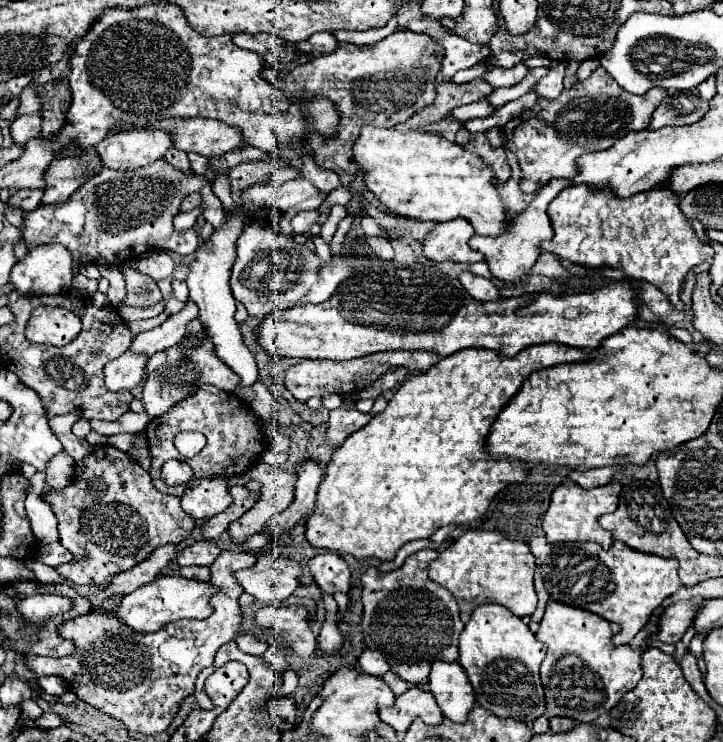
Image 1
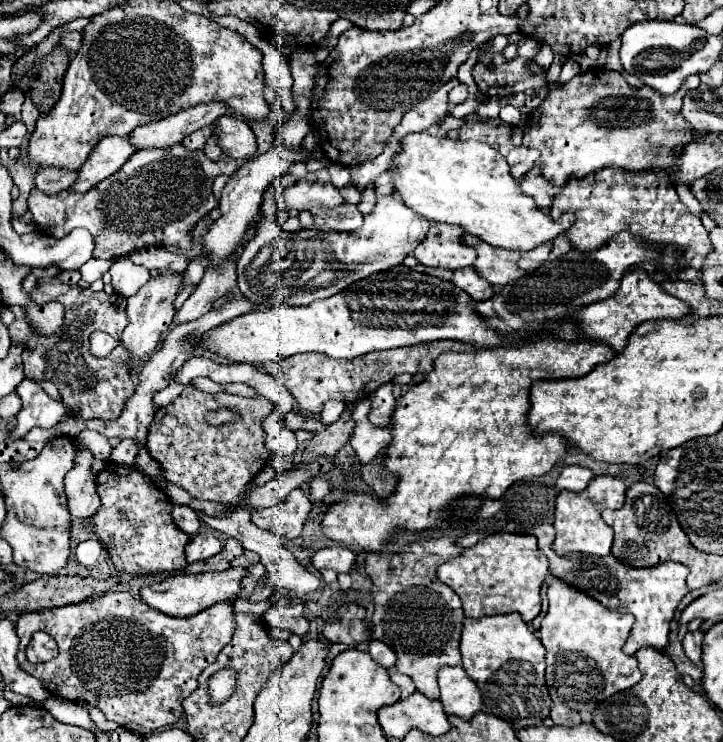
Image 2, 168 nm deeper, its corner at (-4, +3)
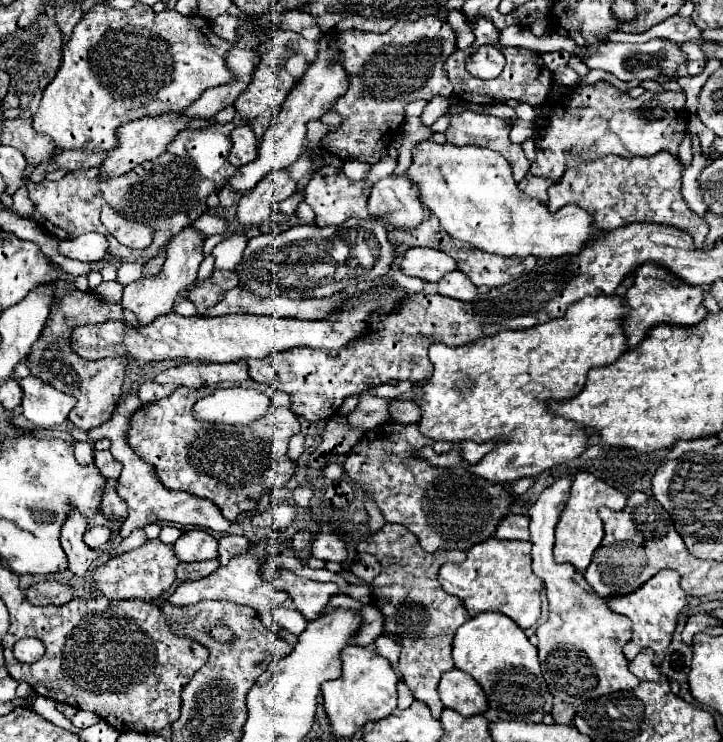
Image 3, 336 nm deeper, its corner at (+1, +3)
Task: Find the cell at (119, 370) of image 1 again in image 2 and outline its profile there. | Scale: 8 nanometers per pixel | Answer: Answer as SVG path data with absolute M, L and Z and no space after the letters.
M164 272L160 278L150 278L148 284L142 286L142 290L128 298L128 326L122 332L120 342L124 344L124 348L128 350L128 370L138 368L138 364L142 360L146 360L158 346L160 336L164 334L164 330L170 328L172 318L174 318L174 308L172 302L178 294L178 286L180 286L180 274L172 274L172 272Z

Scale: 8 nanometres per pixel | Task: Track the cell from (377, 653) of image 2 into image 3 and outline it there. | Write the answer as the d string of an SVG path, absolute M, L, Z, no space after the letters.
M381 634L375 640L375 652L381 654L383 658L387 658L391 662L393 668L397 668L397 660L399 660L399 640L395 640L395 636L385 636Z

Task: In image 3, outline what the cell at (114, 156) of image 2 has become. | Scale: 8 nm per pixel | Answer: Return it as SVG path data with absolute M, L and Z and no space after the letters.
M165 112L161 116L145 116L145 118L139 118L139 120L133 120L133 122L127 122L123 124L117 134L119 134L119 144L109 152L111 156L101 164L101 172L103 176L121 176L123 172L129 172L131 168L147 162L147 160L153 160L157 156L161 156L167 146L171 144L171 140L181 132L185 130L189 124L189 118L181 112Z

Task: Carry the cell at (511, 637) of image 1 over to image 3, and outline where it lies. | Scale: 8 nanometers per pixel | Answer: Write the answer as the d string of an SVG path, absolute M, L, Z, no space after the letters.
M483 612L467 620L455 632L453 662L455 668L467 672L481 684L489 700L489 714L493 718L541 722L543 714L551 712L553 696L541 676L537 648L527 640L525 632L505 614Z

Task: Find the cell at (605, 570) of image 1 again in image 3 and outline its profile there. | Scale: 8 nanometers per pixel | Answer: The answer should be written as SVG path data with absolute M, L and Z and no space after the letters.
M663 570L663 572L655 574L649 582L645 582L633 594L613 596L613 598L607 598L605 602L613 612L623 614L623 616L631 618L631 622L633 622L633 638L623 648L625 658L633 660L643 648L651 648L655 654L667 652L667 646L671 644L675 626L677 626L677 616L687 606L687 594L679 586L679 574L671 572L671 570Z

